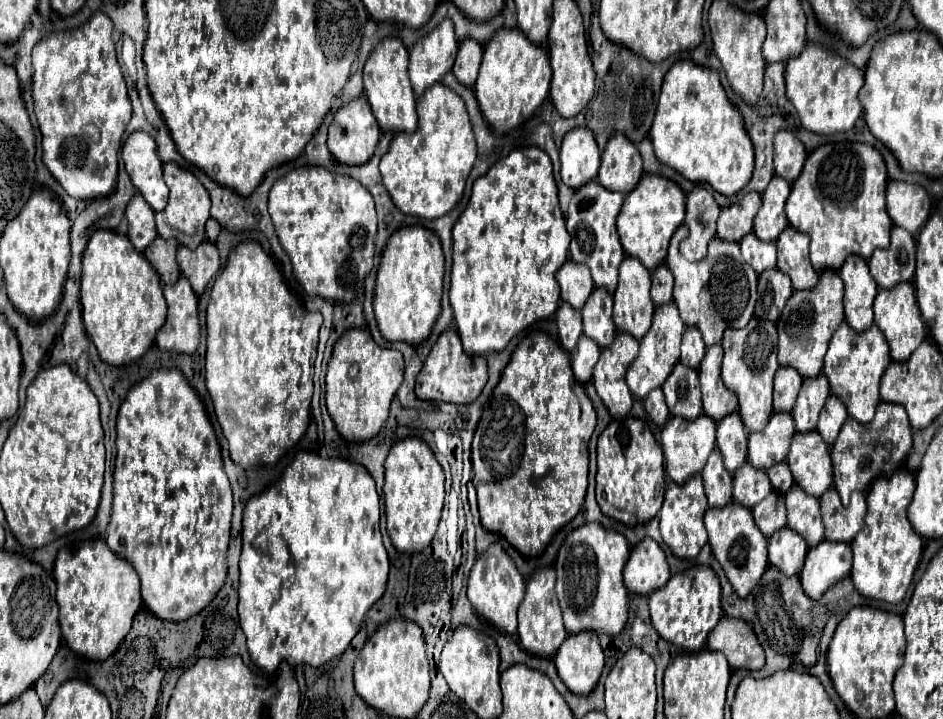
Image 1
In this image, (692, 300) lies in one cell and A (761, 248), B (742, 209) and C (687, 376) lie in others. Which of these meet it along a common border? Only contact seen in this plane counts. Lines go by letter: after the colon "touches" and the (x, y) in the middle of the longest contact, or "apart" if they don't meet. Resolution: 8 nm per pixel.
A: touches (746, 259)
B: touches (728, 240)
C: apart

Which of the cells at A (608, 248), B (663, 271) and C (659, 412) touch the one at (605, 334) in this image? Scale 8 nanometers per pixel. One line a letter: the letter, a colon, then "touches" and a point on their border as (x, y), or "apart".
A: touches (604, 289)
B: apart
C: apart

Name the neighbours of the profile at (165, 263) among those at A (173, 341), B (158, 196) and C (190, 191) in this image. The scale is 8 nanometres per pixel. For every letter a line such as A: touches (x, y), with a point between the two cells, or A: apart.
A: touches (173, 282)
B: apart
C: touches (165, 238)

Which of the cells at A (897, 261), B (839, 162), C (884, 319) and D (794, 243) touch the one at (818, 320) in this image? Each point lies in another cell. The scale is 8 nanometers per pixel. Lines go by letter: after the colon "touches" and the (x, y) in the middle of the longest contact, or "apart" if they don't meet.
A: apart
B: touches (830, 268)
C: apart
D: touches (809, 288)

